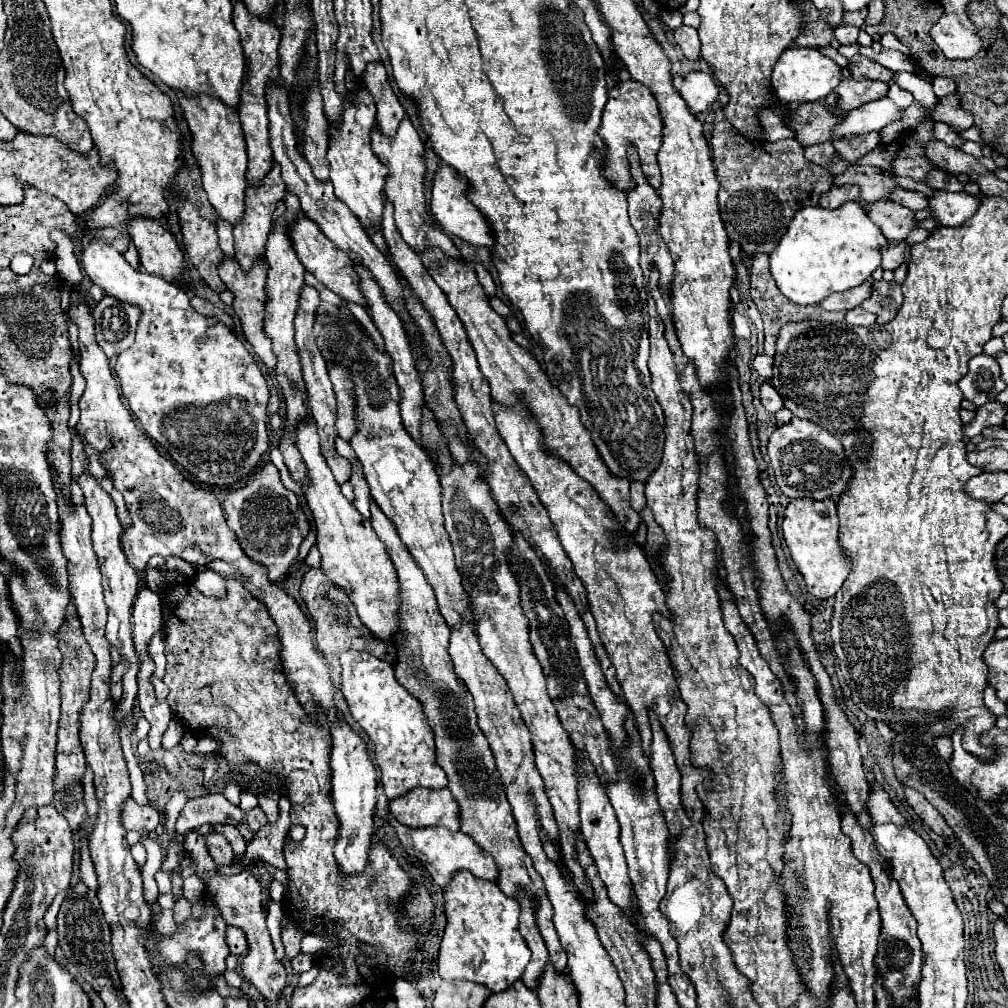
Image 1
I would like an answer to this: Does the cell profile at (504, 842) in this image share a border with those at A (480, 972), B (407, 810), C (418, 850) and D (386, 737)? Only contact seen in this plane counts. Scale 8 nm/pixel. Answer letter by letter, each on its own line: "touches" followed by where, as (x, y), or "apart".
A: touches (502, 891)
B: touches (455, 805)
C: touches (484, 850)
D: touches (426, 722)

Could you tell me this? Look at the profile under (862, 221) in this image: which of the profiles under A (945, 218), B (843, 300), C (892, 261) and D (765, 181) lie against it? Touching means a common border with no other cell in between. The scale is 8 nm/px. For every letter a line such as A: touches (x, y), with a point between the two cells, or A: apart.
A: apart
B: touches (842, 291)
C: touches (880, 253)
D: touches (788, 223)

